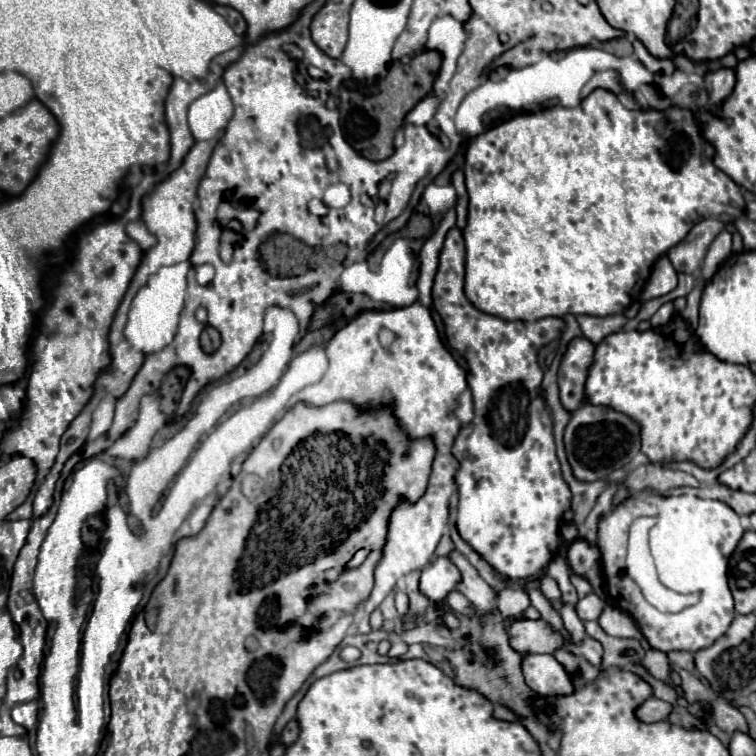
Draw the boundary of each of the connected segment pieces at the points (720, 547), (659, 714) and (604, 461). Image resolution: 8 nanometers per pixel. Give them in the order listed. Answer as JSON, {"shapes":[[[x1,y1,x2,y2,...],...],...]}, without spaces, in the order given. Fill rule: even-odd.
{"shapes":[[[643,492,639,496,631,496,625,502,621,502,617,508,613,508,599,524,599,540,597,548,601,552,601,564,603,574,607,578,607,594,613,594,609,598,609,604,615,604,617,608,631,612,631,616,639,622,639,628,651,648,671,652,671,650,687,650,697,652,707,646,711,646,719,636,727,632,735,618,735,606,733,596,727,586,727,566,729,558,743,538,745,528,739,522,739,516,723,502,715,500,701,500,695,496,671,496,663,498,651,492],[639,516,655,516,659,522,649,532,649,542,653,546,655,554,661,554,661,582,665,582,667,588,673,588,677,592,685,590,685,576,699,576,699,582,693,584,689,592,699,592,701,598,697,604,677,612,659,612,655,606,651,606,639,586,629,578,625,570,625,556,627,556,627,534,629,526]],[[651,696,637,708,637,718,643,722,661,722,667,720,667,716,673,712,673,706,665,700,659,700]],[[585,402,579,410,571,414,565,428,565,448,569,464,573,466,573,474,579,480,593,482,597,478,605,478,613,470,621,470,627,466,633,456,641,450,641,428,627,414,613,410,611,406,595,406]]]}

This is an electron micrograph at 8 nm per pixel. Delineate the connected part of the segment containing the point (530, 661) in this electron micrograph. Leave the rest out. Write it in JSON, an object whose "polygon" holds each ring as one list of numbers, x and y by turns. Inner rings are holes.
{"polygon":[[529,654,521,666,525,682,533,684,537,694,557,696,573,690,565,668,551,654]]}

